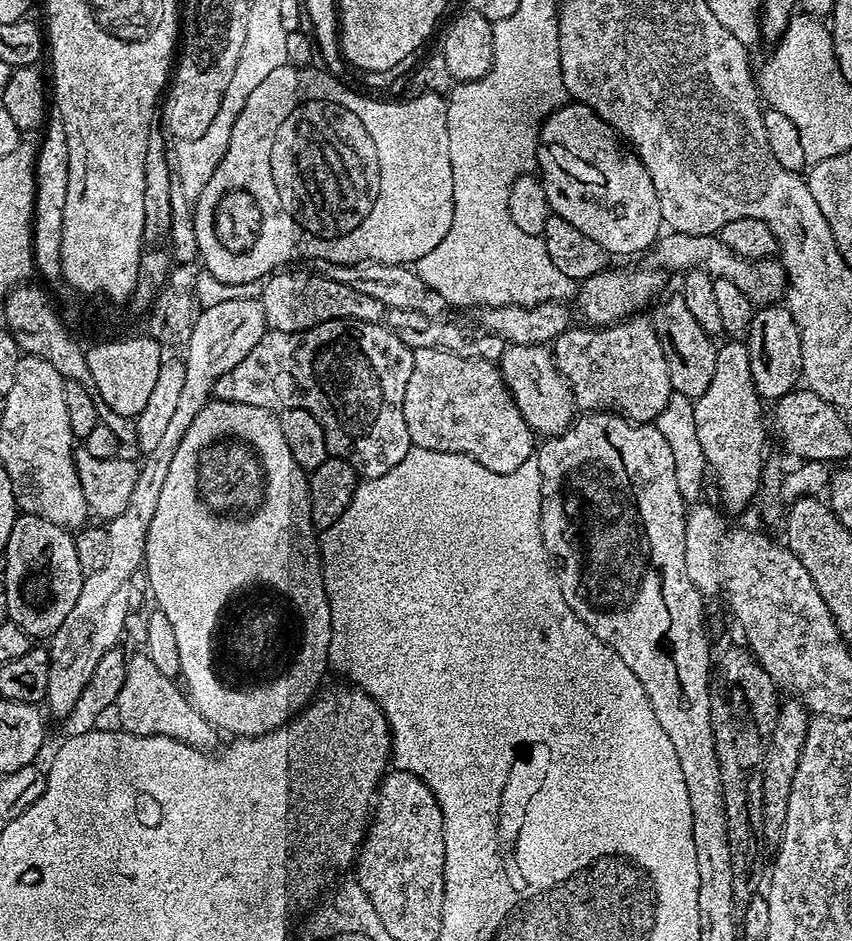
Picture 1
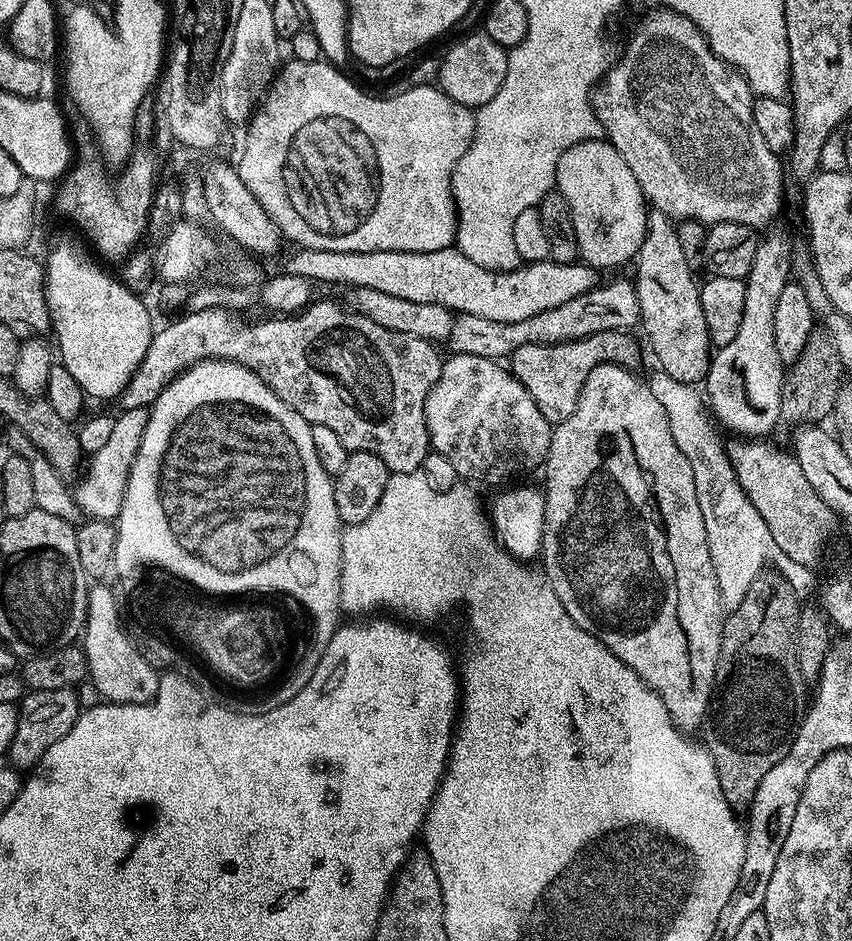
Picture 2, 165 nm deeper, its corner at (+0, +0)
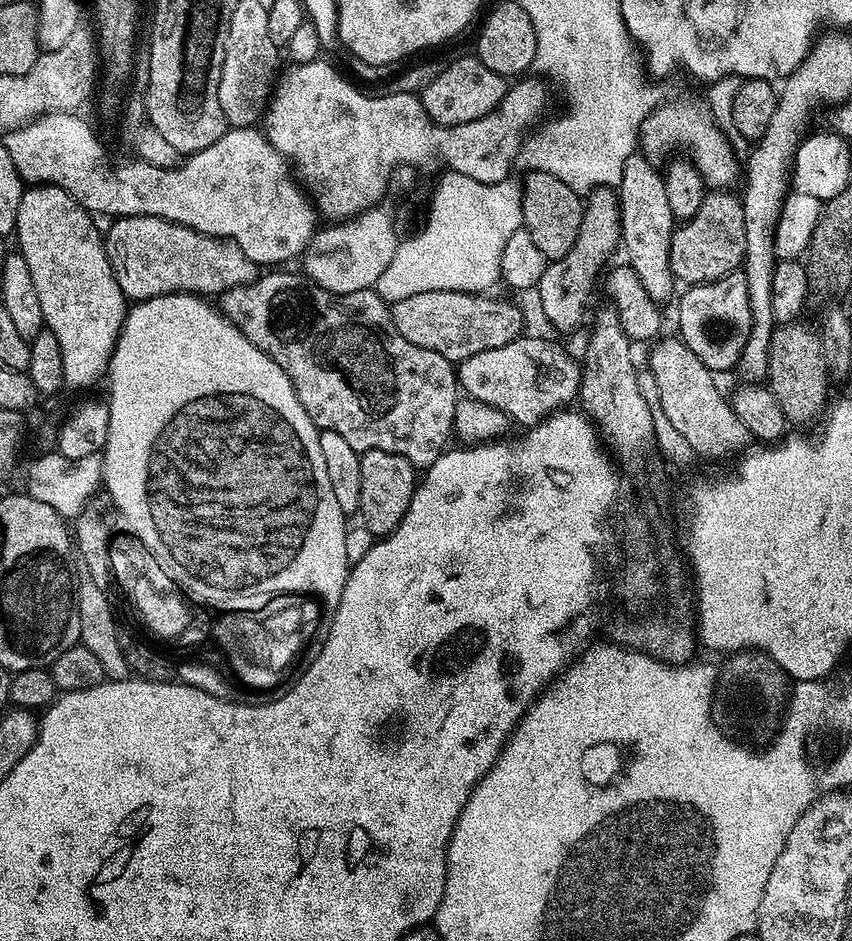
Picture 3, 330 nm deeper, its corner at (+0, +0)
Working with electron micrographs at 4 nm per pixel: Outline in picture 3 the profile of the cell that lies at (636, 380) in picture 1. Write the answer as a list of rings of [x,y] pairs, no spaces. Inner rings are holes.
[[[521,334],[517,340],[501,348],[484,350],[470,358],[459,361],[456,368],[456,379],[461,393],[469,400],[477,400],[486,406],[494,406],[499,412],[505,412],[509,421],[516,420],[523,426],[541,424],[553,412],[567,409],[571,400],[575,401],[580,394],[581,365],[560,344],[551,344],[540,336]]]

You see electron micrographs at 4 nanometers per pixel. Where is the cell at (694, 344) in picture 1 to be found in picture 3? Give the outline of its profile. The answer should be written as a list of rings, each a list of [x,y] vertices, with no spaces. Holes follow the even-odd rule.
[[[643,154],[626,158],[626,170],[622,170],[622,182],[618,189],[620,202],[620,238],[623,251],[628,251],[627,267],[638,274],[642,287],[650,298],[665,302],[672,296],[674,277],[670,270],[670,242],[674,221],[666,198],[666,186],[661,169]]]

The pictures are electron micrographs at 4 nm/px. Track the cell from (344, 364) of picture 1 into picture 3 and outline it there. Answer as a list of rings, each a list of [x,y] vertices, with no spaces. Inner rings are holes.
[[[268,270],[265,271],[268,272],[265,276],[264,273],[257,275],[256,280],[246,286],[234,286],[230,290],[226,290],[218,300],[220,311],[228,317],[230,322],[234,322],[238,326],[238,330],[242,330],[242,334],[246,334],[246,338],[250,342],[254,342],[254,346],[258,350],[262,350],[267,356],[274,358],[274,362],[278,362],[278,366],[282,366],[282,370],[286,370],[286,374],[298,394],[298,402],[302,402],[306,414],[310,414],[310,418],[316,423],[317,428],[346,438],[346,442],[350,442],[350,446],[354,446],[354,450],[358,453],[366,450],[386,450],[390,454],[398,454],[402,458],[406,458],[417,470],[429,468],[440,457],[440,453],[449,447],[448,439],[453,439],[454,436],[458,381],[453,361],[442,358],[442,354],[434,354],[434,350],[426,350],[422,346],[414,346],[414,342],[406,342],[406,338],[402,338],[402,334],[398,334],[398,326],[394,326],[392,310],[388,301],[381,298],[375,290],[367,288],[366,290],[354,290],[354,294],[334,294],[322,290],[303,275],[291,276],[290,273],[284,271],[288,270]]]

